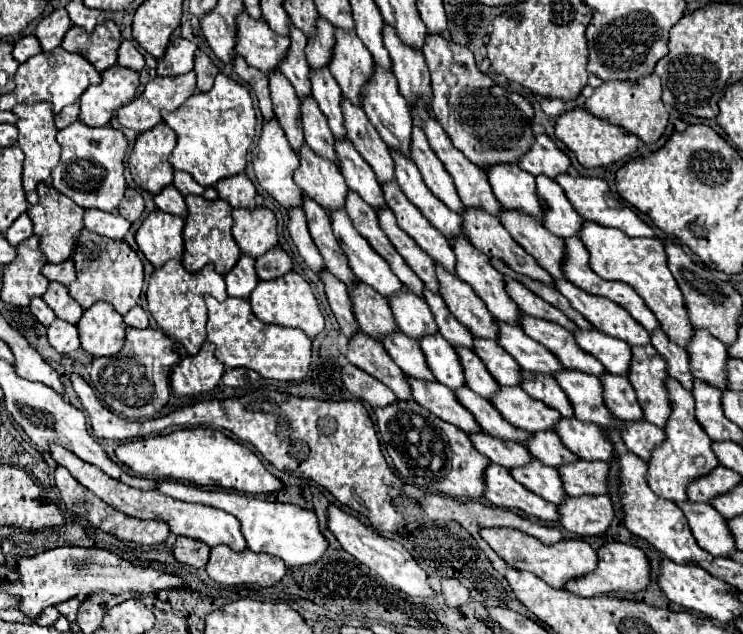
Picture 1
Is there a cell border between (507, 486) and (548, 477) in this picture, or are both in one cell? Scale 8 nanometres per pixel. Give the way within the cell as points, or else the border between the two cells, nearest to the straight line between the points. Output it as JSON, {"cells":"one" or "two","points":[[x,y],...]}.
{"cells":"two","points":[[510,471],[512,478],[516,482],[525,486],[530,492],[538,494],[544,500],[549,500],[552,504],[557,505]]}

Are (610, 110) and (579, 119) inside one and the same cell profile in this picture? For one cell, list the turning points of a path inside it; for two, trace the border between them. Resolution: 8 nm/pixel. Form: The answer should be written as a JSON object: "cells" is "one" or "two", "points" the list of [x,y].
{"cells":"two","points":[[585,109],[590,114],[596,116],[596,118],[601,118],[610,124],[614,124],[614,126],[620,126],[626,132],[635,134],[639,138]]}

